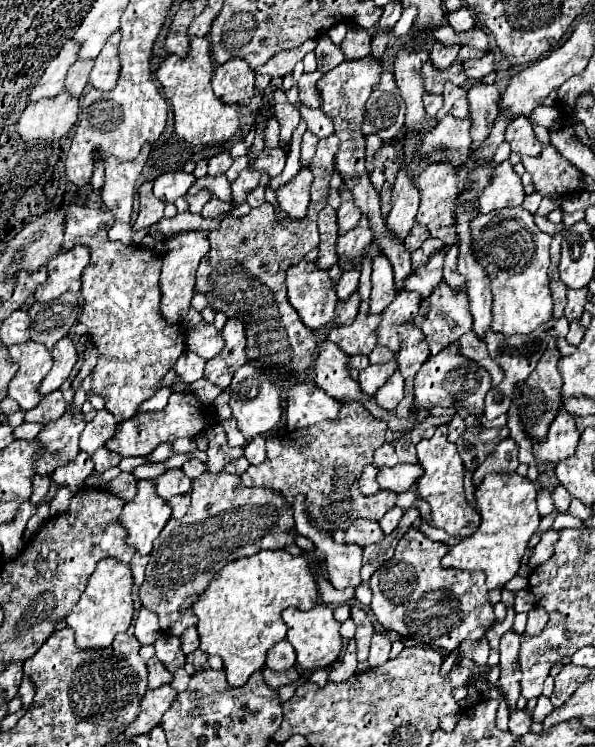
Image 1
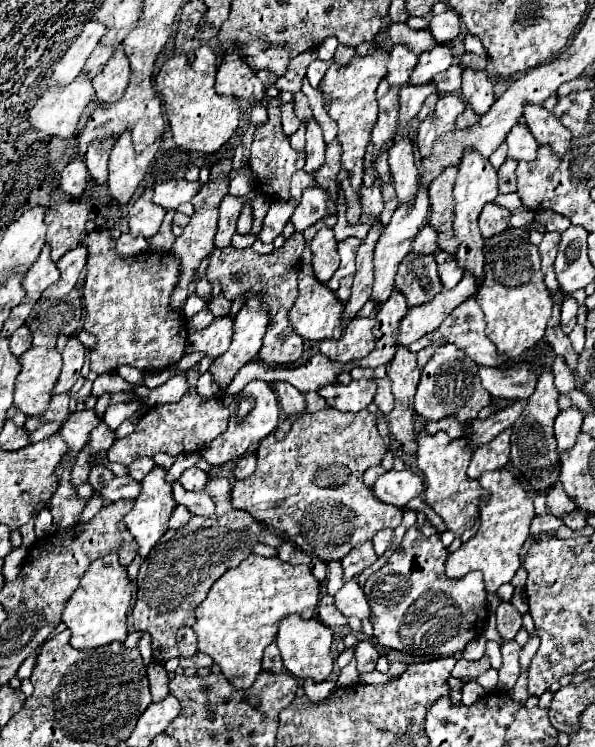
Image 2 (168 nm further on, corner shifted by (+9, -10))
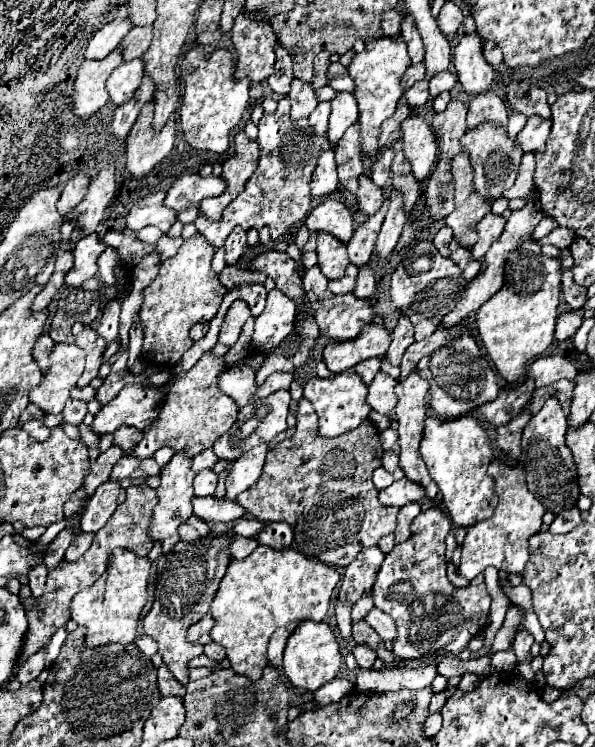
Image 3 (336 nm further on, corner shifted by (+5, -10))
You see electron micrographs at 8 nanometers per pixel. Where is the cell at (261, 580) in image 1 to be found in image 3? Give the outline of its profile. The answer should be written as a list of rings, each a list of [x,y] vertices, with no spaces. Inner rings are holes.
[[[258,546],[248,558],[232,560],[220,582],[210,608],[216,620],[212,640],[226,646],[226,656],[234,672],[258,680],[268,664],[266,650],[274,630],[294,620],[310,618],[320,622],[328,612],[338,582],[340,574],[334,566],[312,560],[294,548],[274,550],[270,546]]]

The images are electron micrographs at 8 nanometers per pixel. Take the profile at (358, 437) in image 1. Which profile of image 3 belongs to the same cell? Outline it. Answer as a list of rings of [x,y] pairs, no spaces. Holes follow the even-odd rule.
[[[300,398],[300,402],[298,402],[296,434],[294,434],[292,438],[288,438],[288,440],[276,444],[276,446],[268,452],[266,462],[264,462],[264,468],[262,468],[262,474],[260,474],[260,478],[258,478],[258,484],[252,486],[252,488],[248,488],[248,490],[244,490],[244,492],[238,496],[236,502],[240,502],[240,504],[248,510],[248,514],[252,514],[252,516],[254,516],[256,520],[260,520],[260,522],[286,522],[286,524],[290,524],[292,530],[294,530],[294,548],[296,548],[298,552],[306,554],[308,558],[320,560],[320,562],[324,562],[324,564],[328,564],[328,566],[344,568],[344,566],[348,566],[348,564],[356,558],[356,554],[358,554],[362,548],[378,544],[378,540],[380,540],[382,536],[394,532],[394,528],[396,528],[398,508],[396,508],[396,506],[384,506],[384,504],[380,504],[380,500],[378,500],[378,490],[376,490],[374,484],[372,484],[372,472],[374,472],[378,466],[382,466],[382,454],[384,454],[384,448],[382,448],[378,430],[376,430],[376,426],[374,426],[370,420],[364,420],[358,428],[348,430],[348,432],[344,432],[344,434],[340,434],[340,436],[336,436],[336,438],[328,438],[328,440],[326,440],[326,438],[318,436],[318,416],[316,416],[316,412],[310,412],[310,410],[308,410],[308,400],[306,400],[306,398]]]

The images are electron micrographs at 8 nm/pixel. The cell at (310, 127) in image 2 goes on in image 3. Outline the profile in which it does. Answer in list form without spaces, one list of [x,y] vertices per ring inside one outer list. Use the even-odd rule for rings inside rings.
[[[322,152],[318,156],[318,168],[312,174],[312,196],[314,198],[326,198],[338,188],[338,174],[336,174],[336,162],[334,152]]]

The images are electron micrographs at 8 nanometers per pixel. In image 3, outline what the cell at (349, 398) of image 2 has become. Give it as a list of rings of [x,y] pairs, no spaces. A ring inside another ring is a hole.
[[[352,370],[336,374],[334,378],[310,378],[304,386],[304,396],[312,402],[318,414],[318,432],[320,436],[334,438],[342,432],[356,428],[370,414],[370,406],[366,402],[366,384]]]

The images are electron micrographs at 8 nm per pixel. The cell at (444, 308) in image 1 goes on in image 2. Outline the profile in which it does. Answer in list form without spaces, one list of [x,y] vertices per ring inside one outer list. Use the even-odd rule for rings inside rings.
[[[438,340],[436,344],[430,344],[428,348],[422,348],[422,350],[418,352],[418,368],[420,368],[420,370],[426,366],[426,362],[432,358],[432,354],[436,352],[436,348],[442,346],[442,344],[446,344],[446,340]]]

